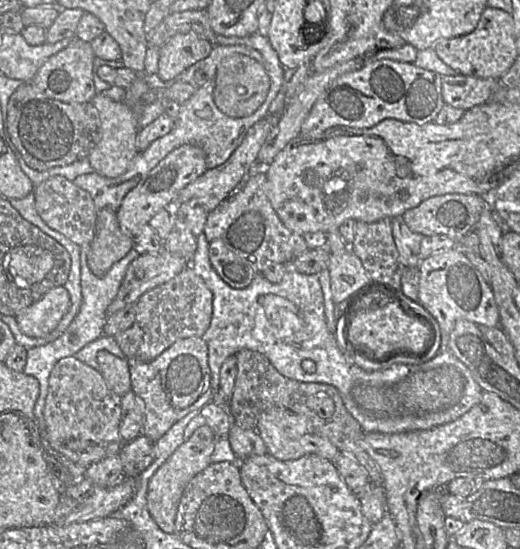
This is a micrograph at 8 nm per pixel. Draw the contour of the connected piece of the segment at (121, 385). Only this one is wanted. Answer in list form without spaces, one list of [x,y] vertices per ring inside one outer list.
[[[108,351],[98,353],[97,361],[100,373],[108,387],[120,397],[132,391],[129,362],[127,358],[120,358]]]

